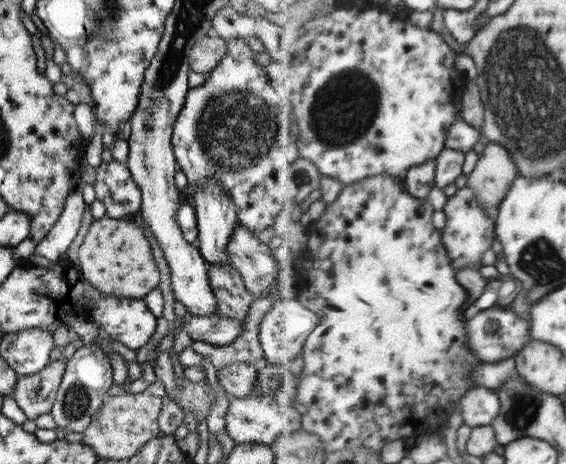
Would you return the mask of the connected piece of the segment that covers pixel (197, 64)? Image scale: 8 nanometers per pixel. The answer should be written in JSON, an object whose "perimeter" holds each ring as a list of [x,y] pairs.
{"perimeter":[[[208,37],[199,40],[189,54],[190,70],[209,75],[227,53],[226,40]]]}

